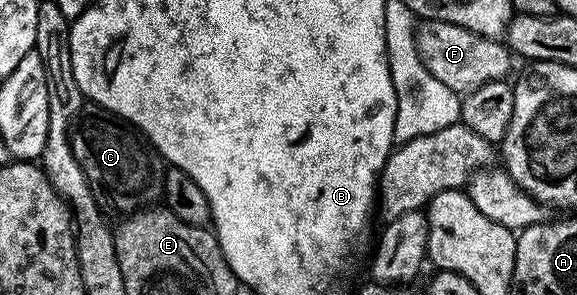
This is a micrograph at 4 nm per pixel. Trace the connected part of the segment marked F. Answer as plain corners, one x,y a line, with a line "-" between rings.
424,19
415,26
415,31
417,53
426,69
459,95
473,93
486,83
503,81
509,76
514,57
507,44
499,40
483,37
449,21

